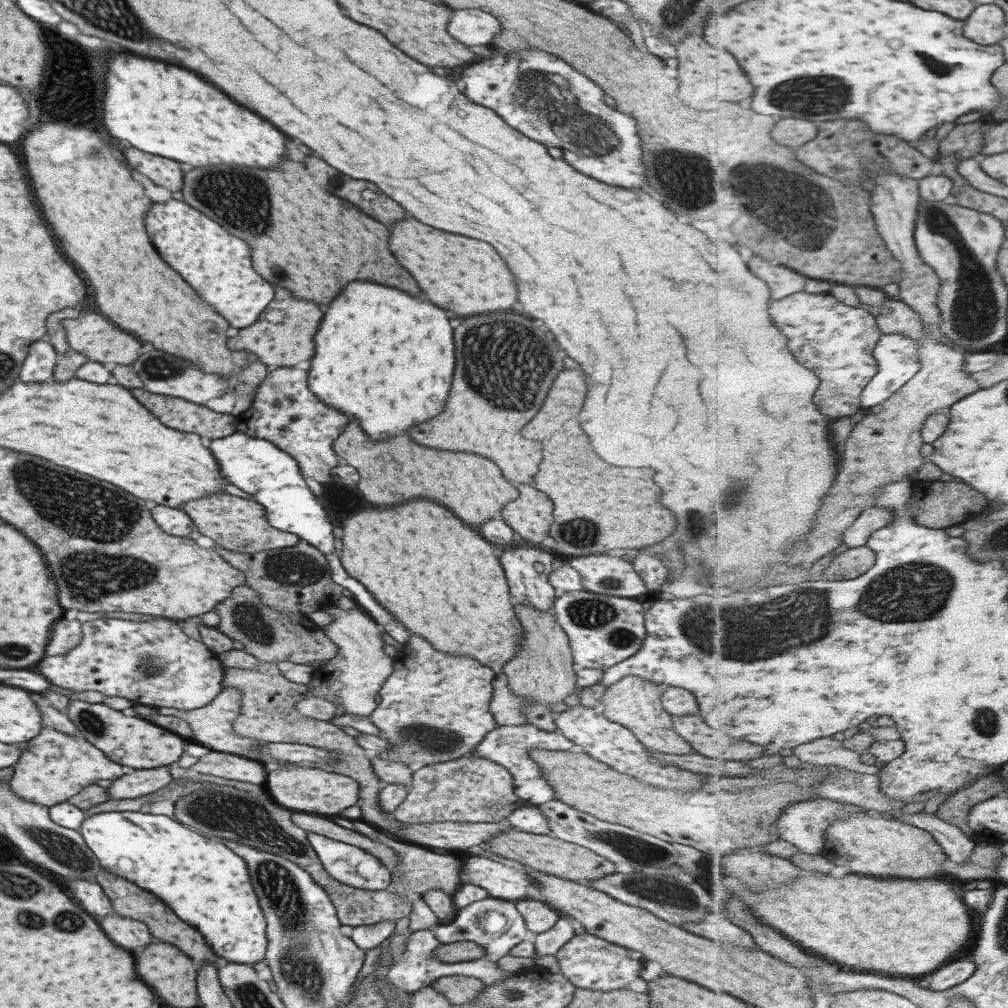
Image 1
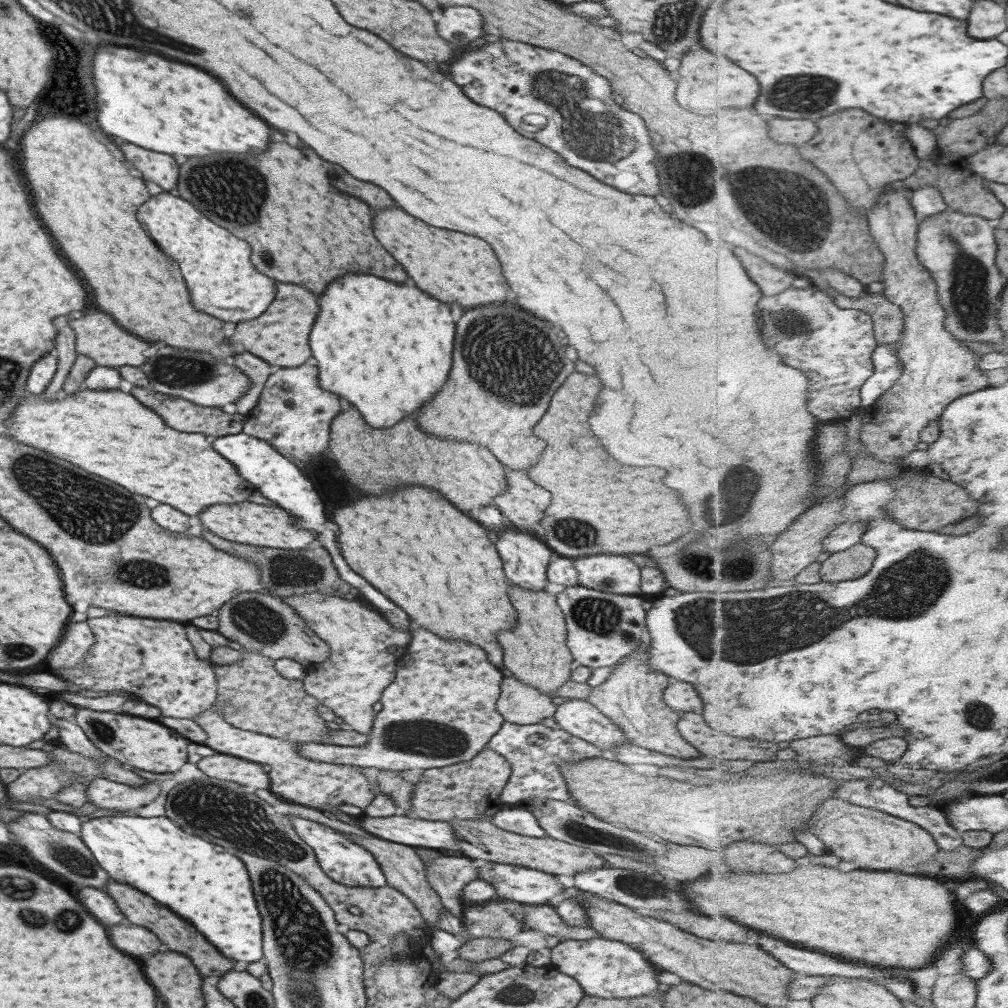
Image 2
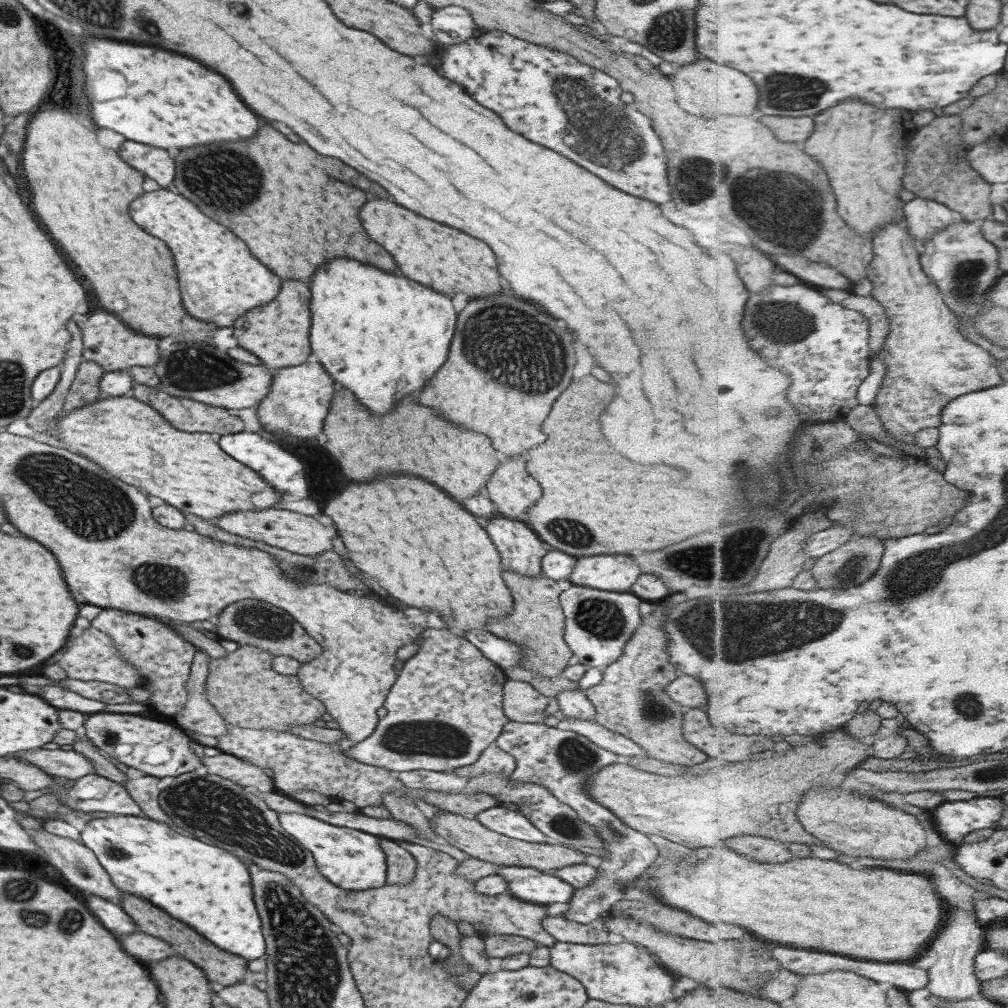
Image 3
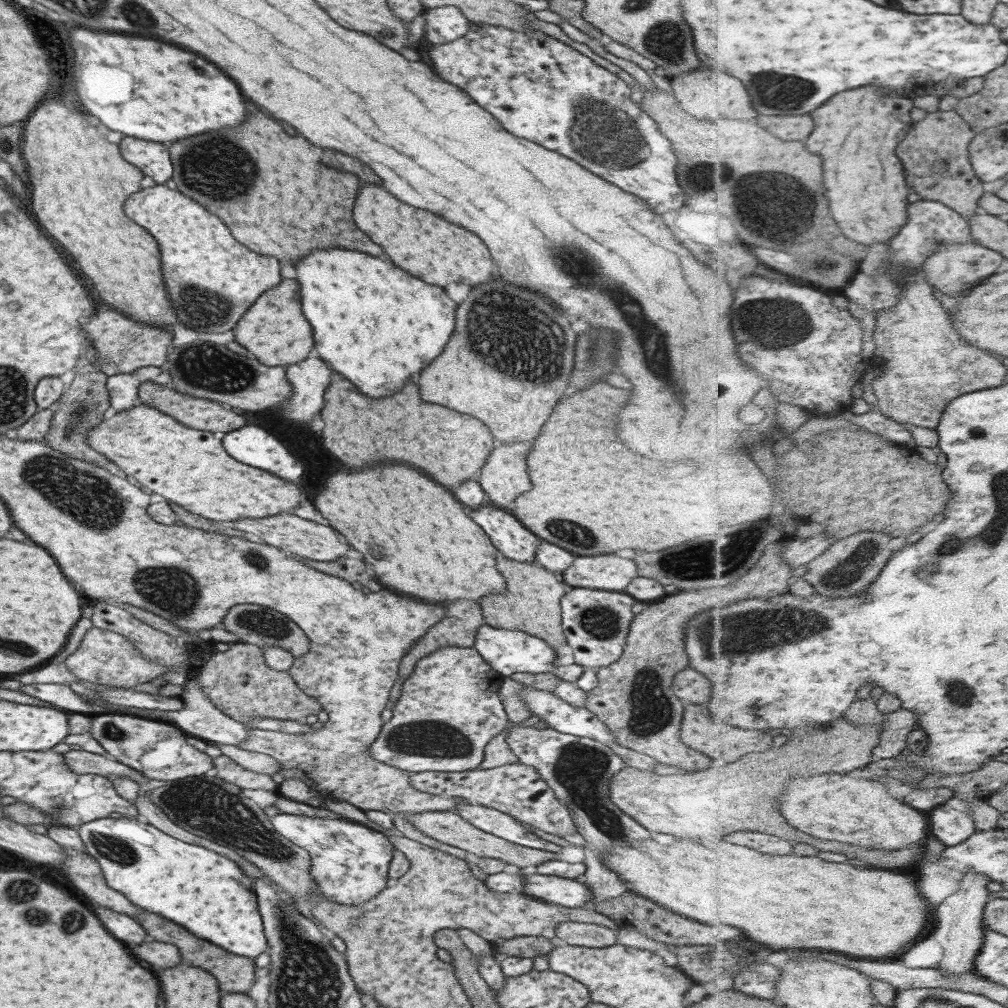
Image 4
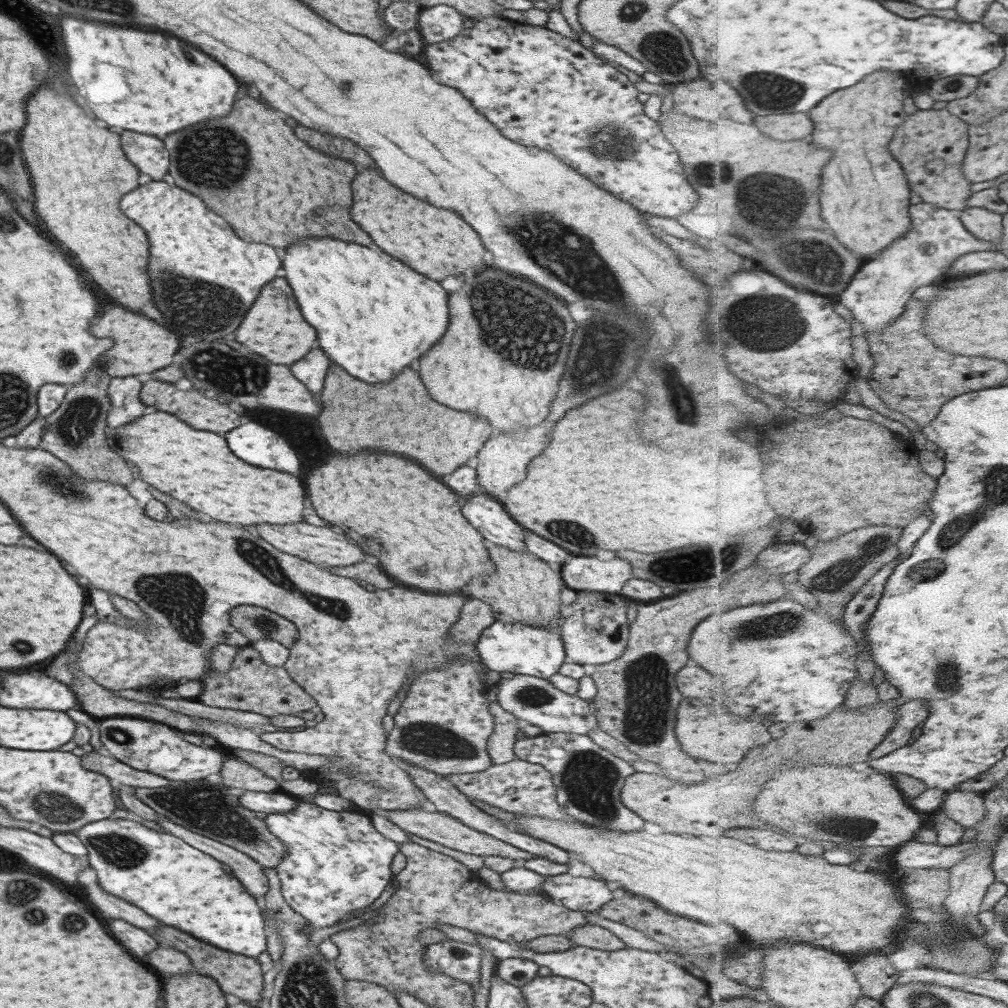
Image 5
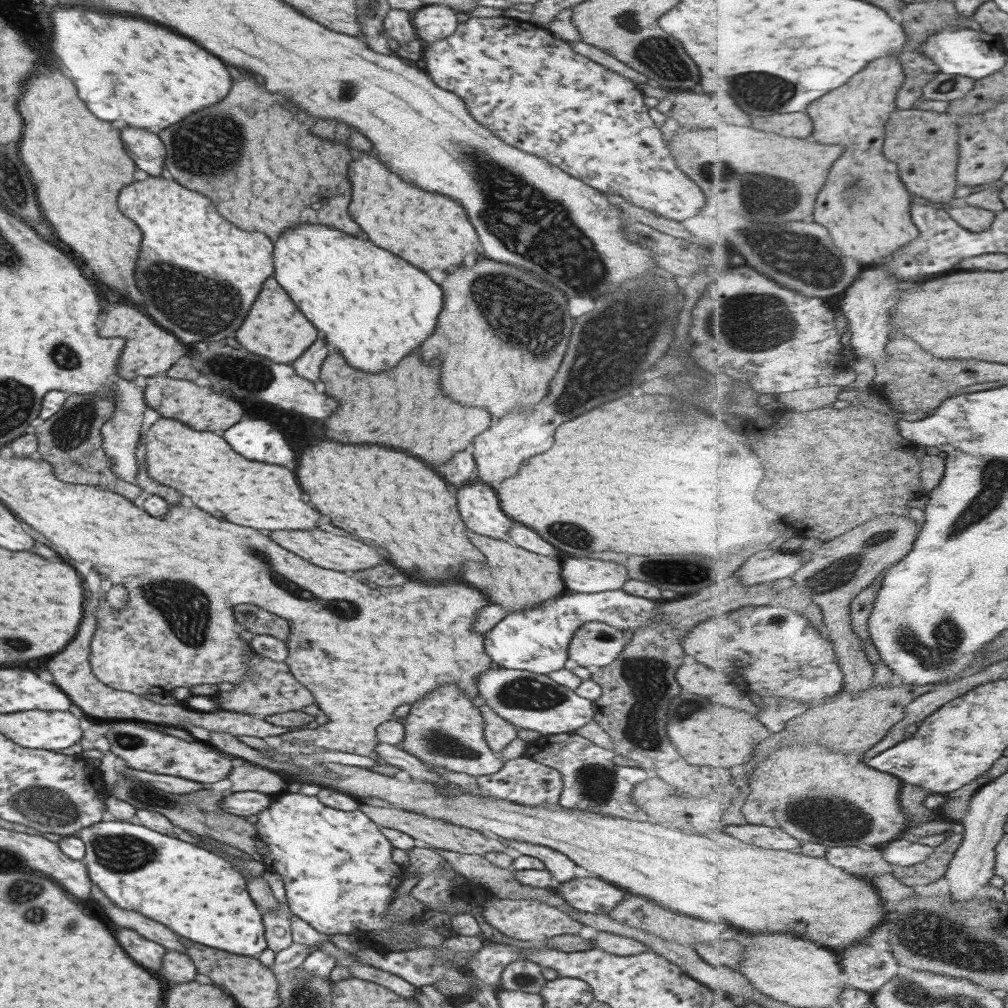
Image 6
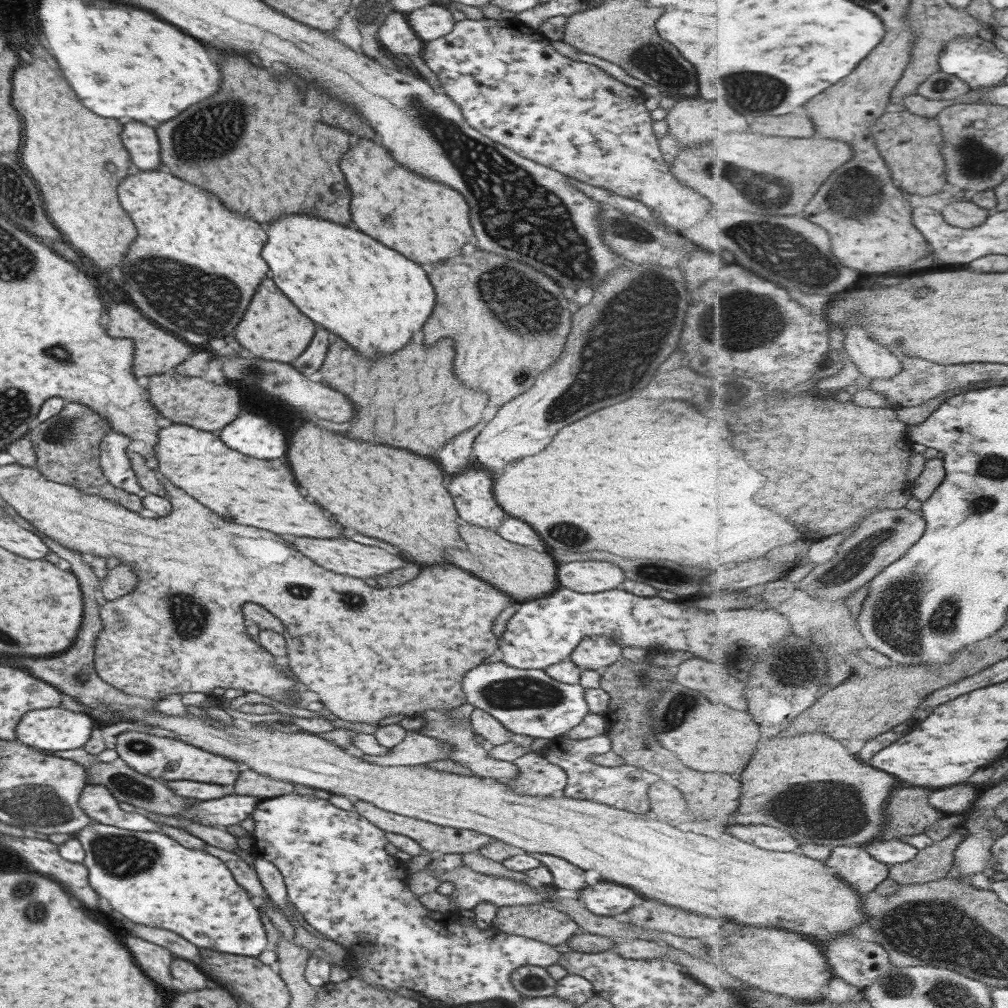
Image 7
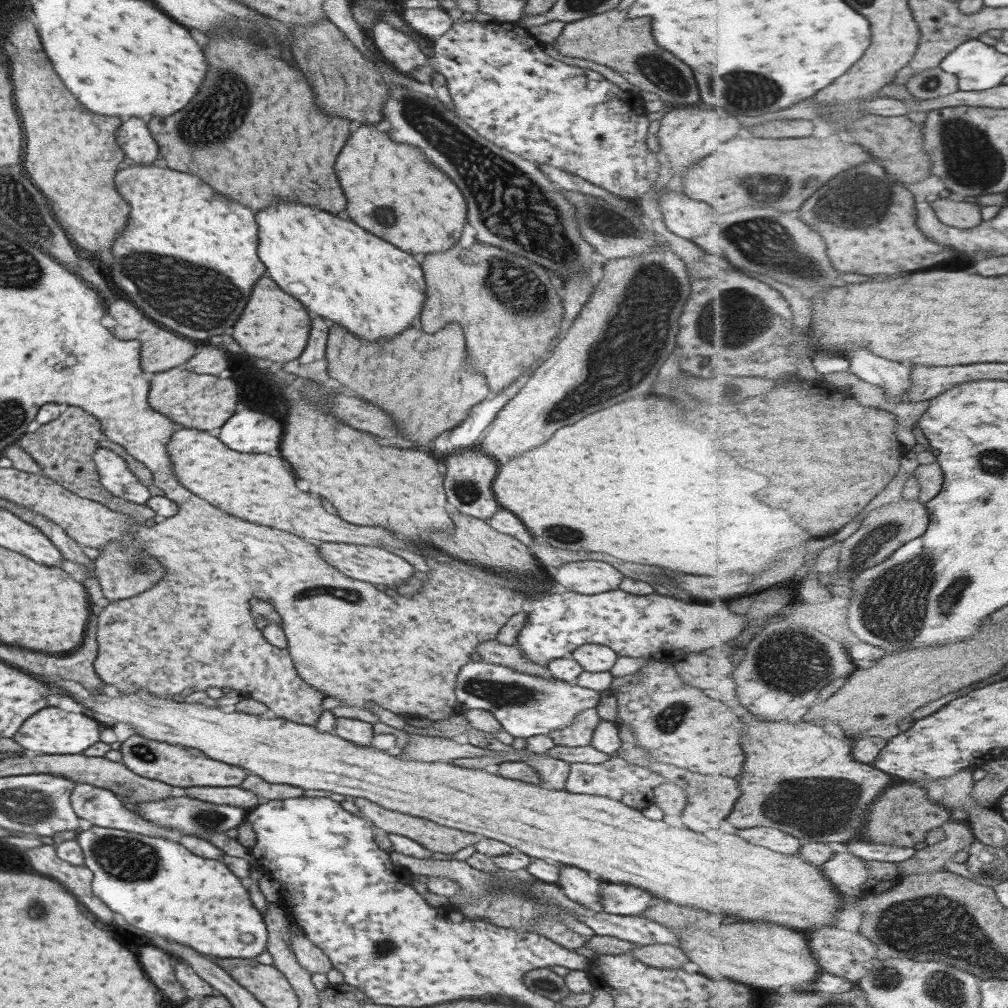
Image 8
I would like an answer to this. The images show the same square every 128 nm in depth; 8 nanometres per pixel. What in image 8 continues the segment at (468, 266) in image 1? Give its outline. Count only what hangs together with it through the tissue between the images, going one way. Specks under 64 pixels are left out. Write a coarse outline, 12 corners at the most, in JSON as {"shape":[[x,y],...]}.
{"shape":[[377,123],[333,170],[347,214],[409,254],[457,242],[465,200]]}

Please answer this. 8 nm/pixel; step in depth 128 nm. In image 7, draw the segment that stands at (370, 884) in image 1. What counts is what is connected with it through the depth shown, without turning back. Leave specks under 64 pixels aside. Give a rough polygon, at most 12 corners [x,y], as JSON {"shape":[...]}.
{"shape":[[289,794],[251,856],[347,951],[422,1005],[523,997],[551,945],[460,922],[403,885],[383,832]]}

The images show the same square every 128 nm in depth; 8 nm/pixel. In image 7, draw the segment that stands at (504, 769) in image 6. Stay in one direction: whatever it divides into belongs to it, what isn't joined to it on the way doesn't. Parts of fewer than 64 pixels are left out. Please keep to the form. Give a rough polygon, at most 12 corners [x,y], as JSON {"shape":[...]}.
{"shape":[[537,753],[512,763],[517,774],[502,780],[511,791],[562,796],[561,767]]}

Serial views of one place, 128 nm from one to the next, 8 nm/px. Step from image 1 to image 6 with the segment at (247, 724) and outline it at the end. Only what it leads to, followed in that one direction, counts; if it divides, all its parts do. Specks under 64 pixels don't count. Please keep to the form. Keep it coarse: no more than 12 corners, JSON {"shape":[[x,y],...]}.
{"shape":[[255,654],[249,676],[211,697],[251,716],[297,711],[311,694],[283,663]]}

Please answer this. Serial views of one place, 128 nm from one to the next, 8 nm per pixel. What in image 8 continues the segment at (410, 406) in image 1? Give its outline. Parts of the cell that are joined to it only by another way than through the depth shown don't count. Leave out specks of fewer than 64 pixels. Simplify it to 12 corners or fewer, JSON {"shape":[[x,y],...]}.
{"shape":[[295,202],[257,256],[309,312],[389,340],[421,312],[417,262]]}

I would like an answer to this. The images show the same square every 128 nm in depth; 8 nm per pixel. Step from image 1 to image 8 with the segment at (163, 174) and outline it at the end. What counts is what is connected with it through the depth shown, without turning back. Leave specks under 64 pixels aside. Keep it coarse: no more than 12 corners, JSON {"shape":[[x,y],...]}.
{"shape":[[139,118],[115,132],[123,154],[137,165],[151,165],[157,143]]}

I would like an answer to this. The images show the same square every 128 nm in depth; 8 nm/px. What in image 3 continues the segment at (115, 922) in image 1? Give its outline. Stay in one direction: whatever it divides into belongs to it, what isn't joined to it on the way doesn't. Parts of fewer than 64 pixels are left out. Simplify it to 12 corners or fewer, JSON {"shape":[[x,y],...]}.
{"shape":[[141,934],[119,936],[127,954],[159,962],[173,954],[167,942]]}

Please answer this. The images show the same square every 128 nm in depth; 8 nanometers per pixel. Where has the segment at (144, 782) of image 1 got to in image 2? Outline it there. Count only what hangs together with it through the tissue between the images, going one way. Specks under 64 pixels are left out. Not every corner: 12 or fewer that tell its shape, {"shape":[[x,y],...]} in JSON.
{"shape":[[89,778],[87,800],[97,808],[134,813],[158,796],[157,781],[127,786]]}

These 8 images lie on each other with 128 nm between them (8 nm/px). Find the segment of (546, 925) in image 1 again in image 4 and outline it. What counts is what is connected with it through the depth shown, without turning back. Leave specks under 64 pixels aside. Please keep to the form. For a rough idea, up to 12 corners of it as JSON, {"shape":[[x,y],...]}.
{"shape":[[581,922],[557,924],[559,943],[605,948],[615,943],[610,928]]}

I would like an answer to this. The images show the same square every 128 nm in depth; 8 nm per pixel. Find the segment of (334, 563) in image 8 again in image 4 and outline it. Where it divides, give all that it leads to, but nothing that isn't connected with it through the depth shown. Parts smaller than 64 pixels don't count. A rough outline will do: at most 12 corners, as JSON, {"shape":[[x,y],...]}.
{"shape":[[287,512],[237,520],[284,553],[317,562],[349,546],[329,526]]}

